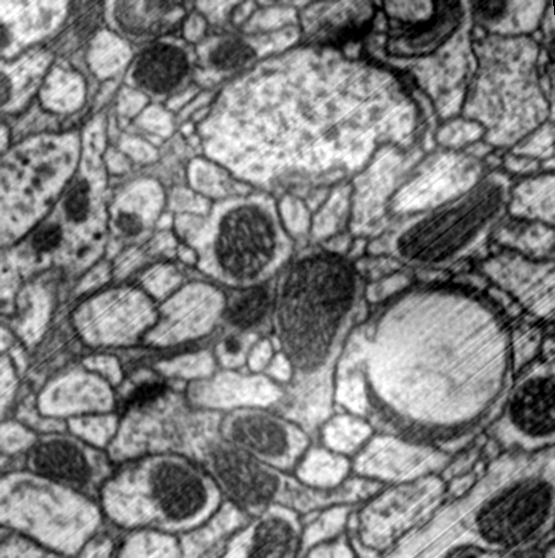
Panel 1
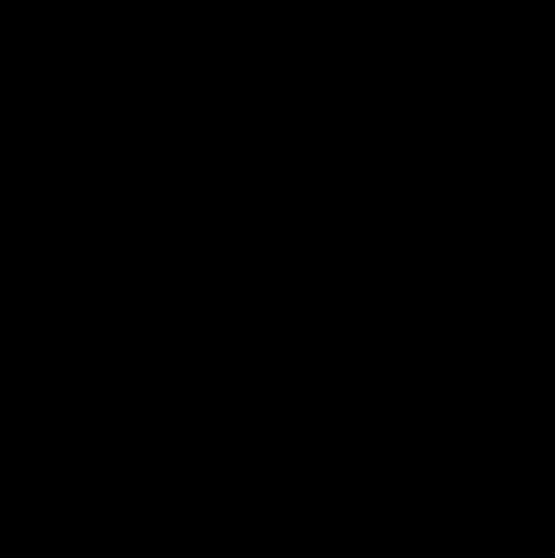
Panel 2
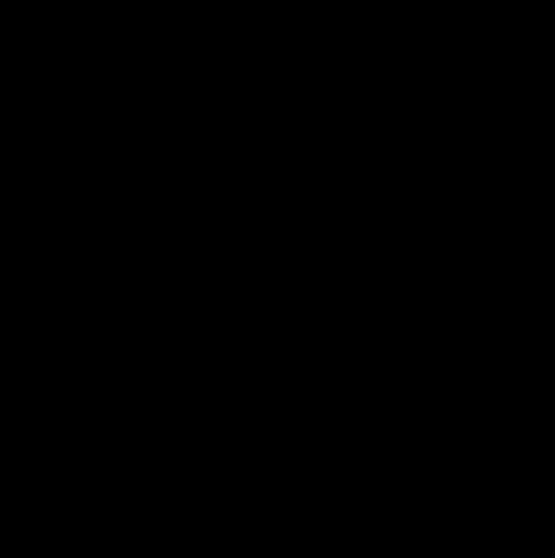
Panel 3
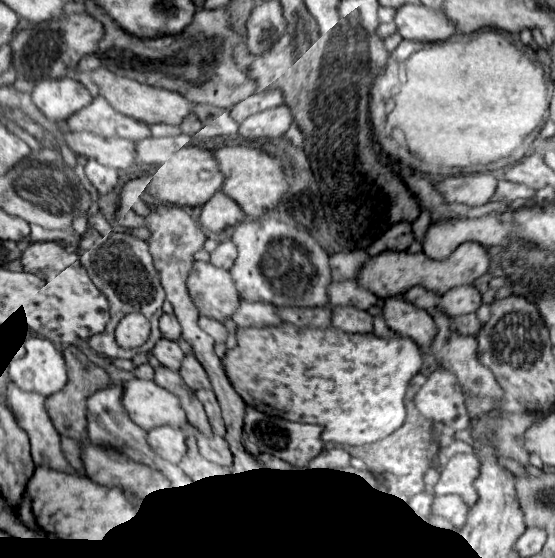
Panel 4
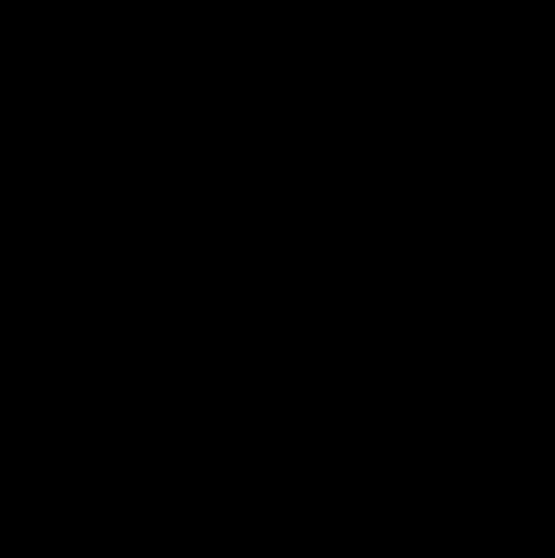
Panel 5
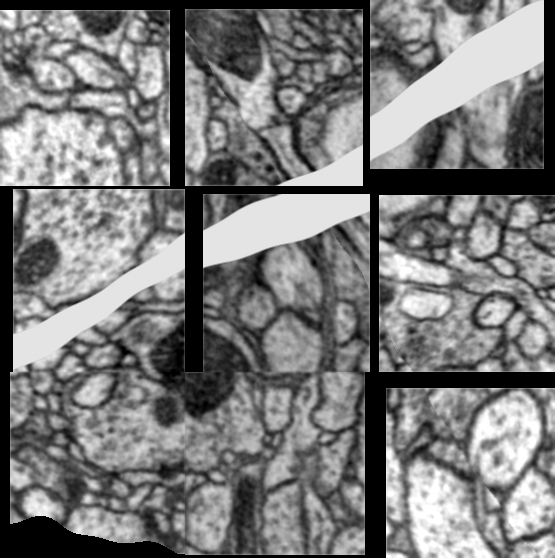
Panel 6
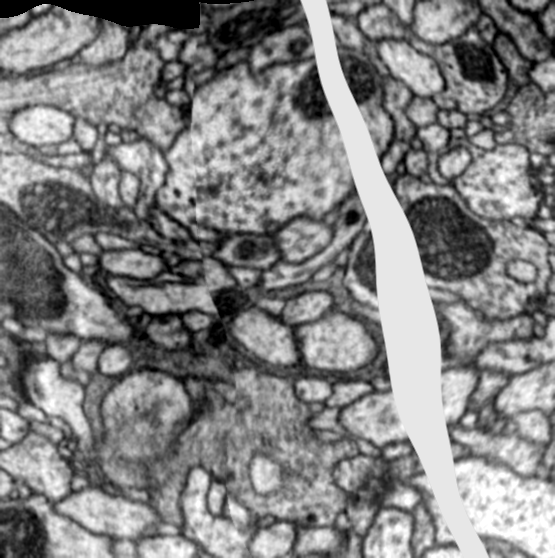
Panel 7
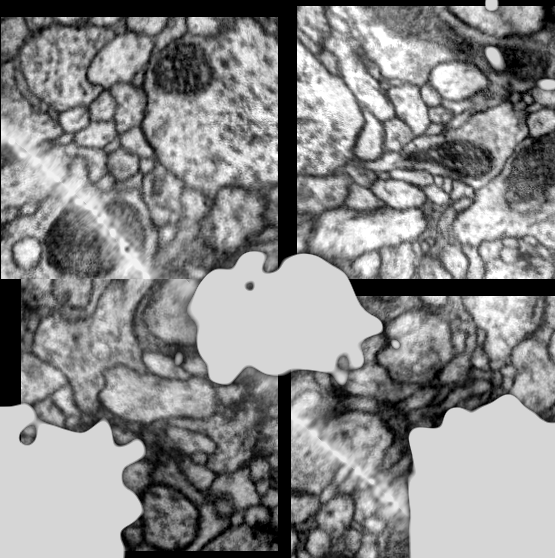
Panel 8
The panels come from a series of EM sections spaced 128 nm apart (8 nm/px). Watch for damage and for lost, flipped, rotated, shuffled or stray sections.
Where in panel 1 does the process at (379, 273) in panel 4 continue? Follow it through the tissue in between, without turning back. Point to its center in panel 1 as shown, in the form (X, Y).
(443, 176)

